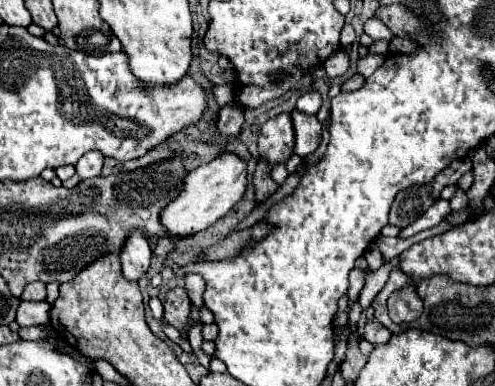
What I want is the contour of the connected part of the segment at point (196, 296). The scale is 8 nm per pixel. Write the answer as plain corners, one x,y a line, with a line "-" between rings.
186,274
186,290
188,290
188,296
192,300
194,306
202,308
204,306
204,300
202,300
202,292
204,292
204,278
200,274

